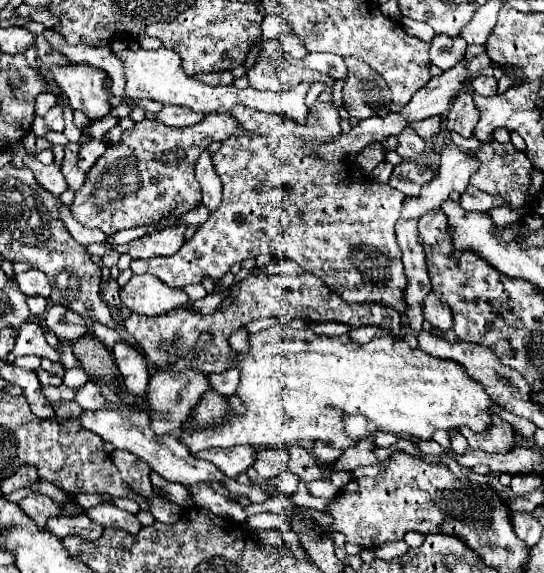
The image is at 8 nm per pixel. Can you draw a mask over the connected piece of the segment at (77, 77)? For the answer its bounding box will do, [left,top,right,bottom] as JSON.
[50,65,112,119]

